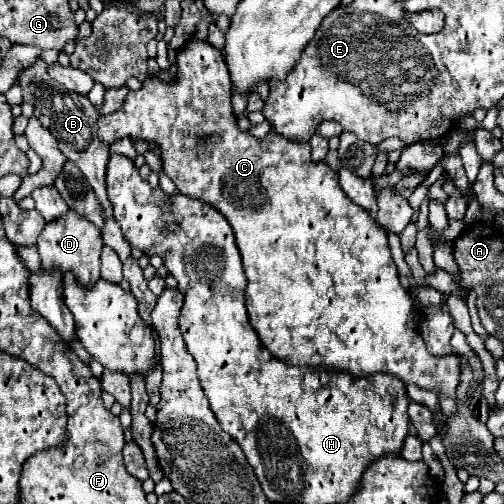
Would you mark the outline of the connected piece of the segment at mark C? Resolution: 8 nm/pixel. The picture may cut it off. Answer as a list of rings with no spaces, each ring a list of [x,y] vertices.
[[[190,41],[186,43],[186,47],[178,53],[176,57],[176,65],[178,65],[178,81],[174,83],[164,83],[158,77],[148,77],[148,81],[142,85],[140,91],[130,91],[126,95],[124,105],[112,113],[112,115],[104,115],[98,121],[98,137],[104,145],[112,145],[118,139],[124,137],[132,137],[132,139],[144,139],[144,141],[156,141],[160,145],[160,159],[164,165],[164,173],[174,181],[174,185],[178,187],[178,191],[182,195],[200,199],[208,205],[212,205],[214,209],[218,209],[228,221],[230,227],[234,229],[236,235],[236,245],[240,249],[242,255],[242,263],[244,263],[244,273],[246,273],[246,309],[248,309],[248,317],[250,323],[254,325],[260,341],[264,343],[264,347],[280,361],[288,363],[288,365],[312,365],[312,367],[326,367],[326,369],[340,369],[352,375],[372,375],[372,373],[390,373],[396,375],[398,379],[402,379],[406,385],[414,383],[422,389],[434,391],[438,395],[448,395],[454,397],[456,395],[456,385],[460,383],[460,361],[456,355],[448,355],[448,357],[432,357],[426,351],[426,345],[420,337],[420,333],[416,331],[416,323],[420,319],[410,295],[406,289],[402,289],[400,281],[398,281],[398,269],[396,263],[392,259],[390,247],[388,247],[388,237],[384,227],[380,227],[370,213],[352,203],[346,193],[342,191],[340,183],[338,183],[338,173],[332,171],[326,163],[316,163],[312,161],[312,149],[308,143],[292,143],[292,141],[284,141],[284,137],[280,137],[278,133],[268,133],[264,139],[256,139],[250,133],[244,133],[238,129],[236,125],[236,115],[232,111],[232,103],[230,103],[230,95],[232,95],[232,81],[230,81],[230,73],[224,61],[224,53],[214,49],[212,45],[208,45],[208,41]]]

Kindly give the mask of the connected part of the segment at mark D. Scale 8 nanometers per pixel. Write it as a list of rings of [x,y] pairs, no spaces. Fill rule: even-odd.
[[[70,209],[64,217],[46,223],[36,243],[40,251],[40,259],[46,267],[58,269],[62,273],[72,271],[82,285],[94,285],[100,279],[100,249],[102,249],[102,233],[90,223],[86,217],[80,217],[74,209]]]

